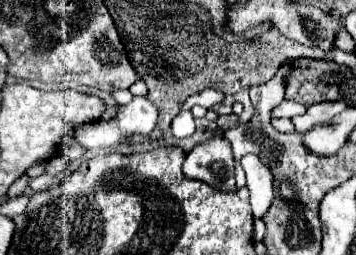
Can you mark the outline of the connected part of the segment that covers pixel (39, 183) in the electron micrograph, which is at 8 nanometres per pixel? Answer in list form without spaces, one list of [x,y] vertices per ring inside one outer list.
[[[44,174],[44,176],[32,178],[28,186],[30,186],[34,192],[40,192],[40,190],[48,190],[54,182],[58,182],[58,178],[56,178],[56,176],[52,176],[52,174]]]

